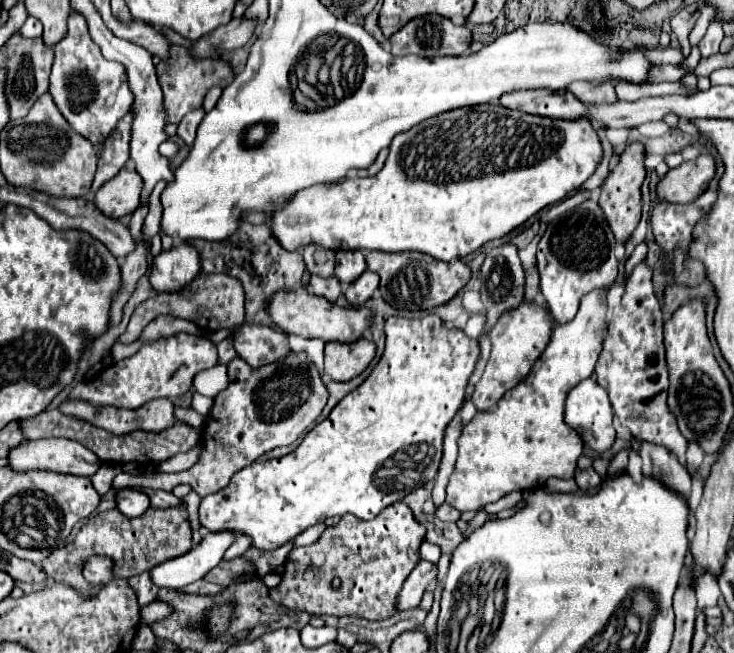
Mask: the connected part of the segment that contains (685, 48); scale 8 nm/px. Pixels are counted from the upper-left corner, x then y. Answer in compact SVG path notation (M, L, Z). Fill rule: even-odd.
M689 4L685 8L681 8L673 18L671 18L671 28L681 44L681 52L683 56L689 56L691 48L689 48L689 32L693 30L695 22L699 18L699 6L697 4Z

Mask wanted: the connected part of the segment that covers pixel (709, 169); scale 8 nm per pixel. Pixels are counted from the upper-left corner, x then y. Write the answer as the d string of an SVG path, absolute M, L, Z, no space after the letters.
M699 156L695 160L683 162L681 166L669 170L657 184L659 200L671 204L693 202L705 192L709 180L715 176L715 162L711 156Z

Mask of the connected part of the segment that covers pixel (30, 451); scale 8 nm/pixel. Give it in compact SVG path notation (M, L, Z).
M43 438L43 440L27 440L9 450L9 466L15 472L31 472L31 470L49 470L73 476L93 476L101 466L101 460L83 444L67 438Z

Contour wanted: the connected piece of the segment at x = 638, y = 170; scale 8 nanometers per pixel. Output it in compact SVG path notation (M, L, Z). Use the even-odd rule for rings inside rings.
M641 144L627 146L627 150L619 158L619 164L613 168L611 176L601 186L599 206L605 212L605 218L607 218L607 224L613 232L613 236L621 242L627 242L631 238L631 234L635 232L635 228L641 220L641 184L643 184L643 178L645 178L643 152L645 150L643 150Z

